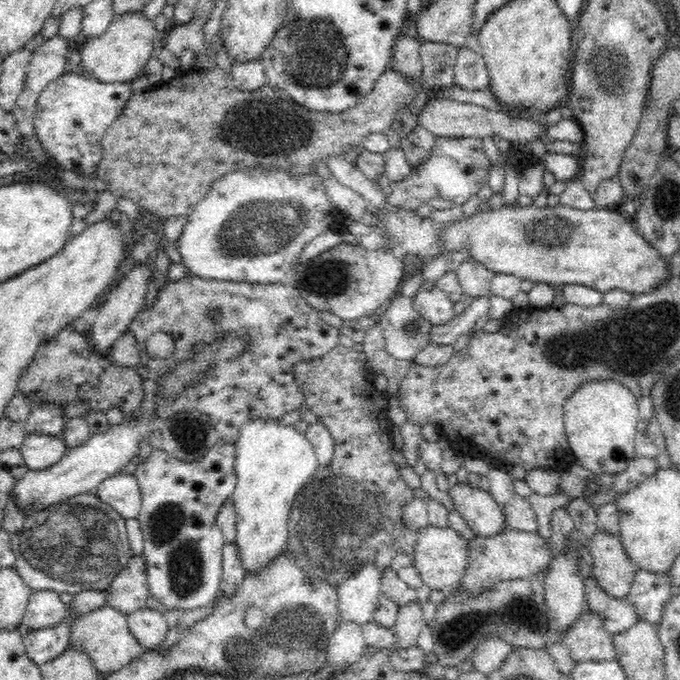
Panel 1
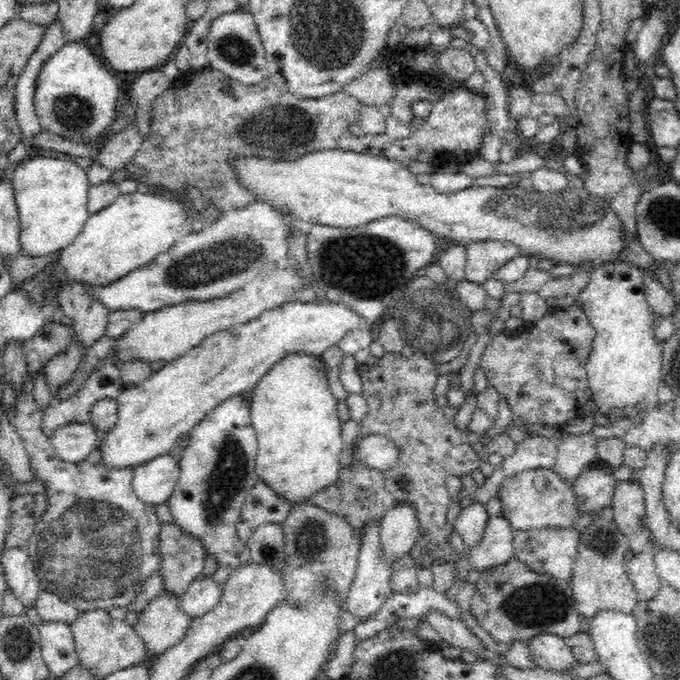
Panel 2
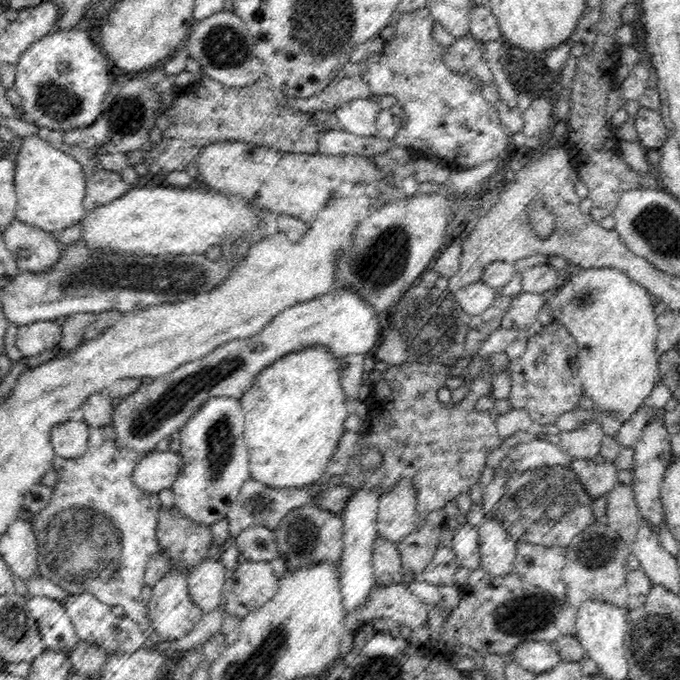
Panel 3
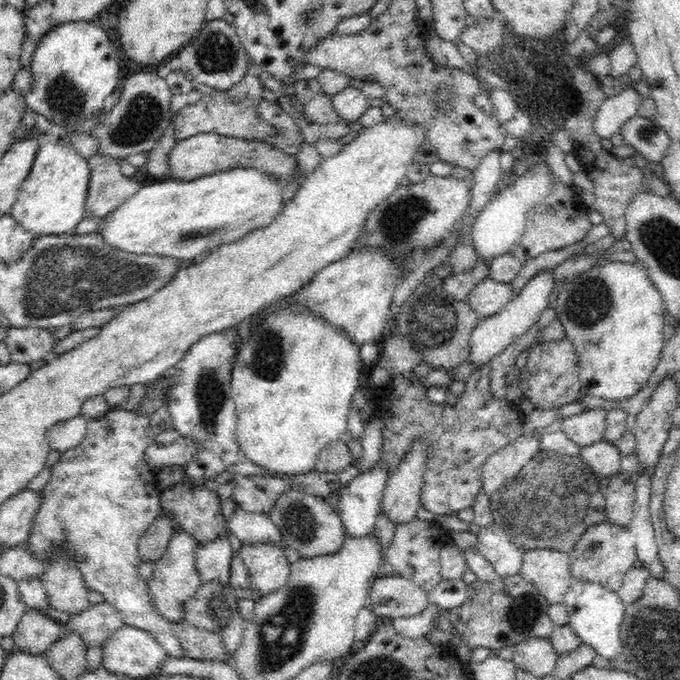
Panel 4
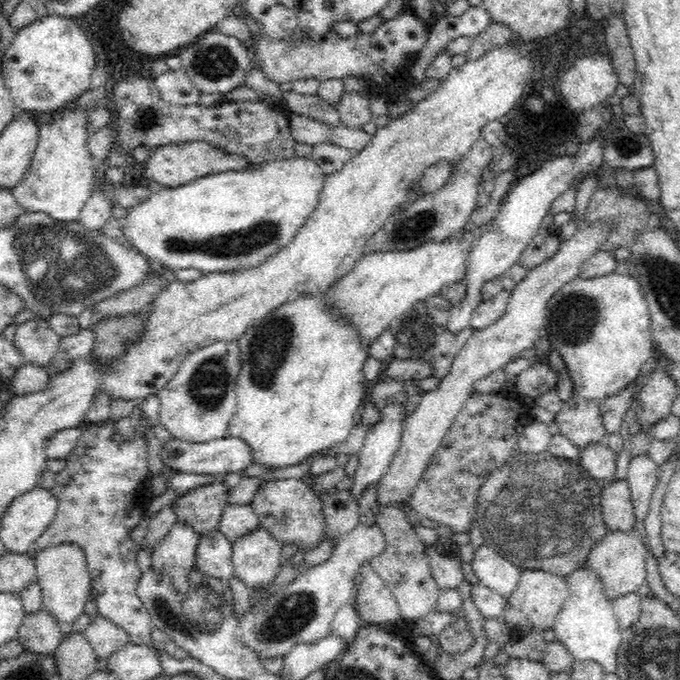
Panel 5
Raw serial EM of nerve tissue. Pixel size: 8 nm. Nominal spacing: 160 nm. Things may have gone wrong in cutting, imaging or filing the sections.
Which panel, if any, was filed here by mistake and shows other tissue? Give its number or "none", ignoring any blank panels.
none

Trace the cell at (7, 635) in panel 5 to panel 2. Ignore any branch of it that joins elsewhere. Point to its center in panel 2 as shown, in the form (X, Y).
(19, 657)

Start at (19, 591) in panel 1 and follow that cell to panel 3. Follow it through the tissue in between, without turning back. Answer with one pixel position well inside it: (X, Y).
(19, 546)

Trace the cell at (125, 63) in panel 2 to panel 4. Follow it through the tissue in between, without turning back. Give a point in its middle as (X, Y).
(155, 24)

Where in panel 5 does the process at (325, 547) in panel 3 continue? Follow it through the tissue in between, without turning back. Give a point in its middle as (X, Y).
(289, 509)

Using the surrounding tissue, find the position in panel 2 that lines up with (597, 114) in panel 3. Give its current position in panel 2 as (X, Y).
(600, 106)

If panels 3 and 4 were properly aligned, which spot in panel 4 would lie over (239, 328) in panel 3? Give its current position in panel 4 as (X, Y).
(222, 314)

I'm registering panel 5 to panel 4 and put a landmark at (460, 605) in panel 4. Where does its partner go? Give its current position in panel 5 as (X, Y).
(443, 622)

